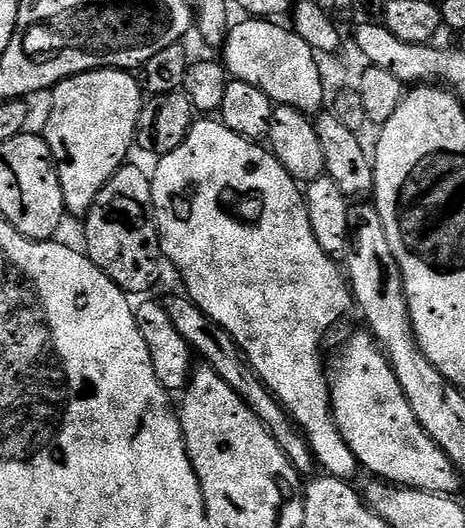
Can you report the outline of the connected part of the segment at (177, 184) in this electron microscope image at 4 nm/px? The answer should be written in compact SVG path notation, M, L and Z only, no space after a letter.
M196 120L193 121L190 132L174 152L163 155L159 159L156 171L151 171L152 195L154 196L154 208L156 209L156 227L160 233L160 253L165 259L172 261L174 269L180 273L184 281L187 297L202 312L206 312L219 326L226 328L230 336L240 345L240 351L252 366L252 373L257 374L266 384L266 388L282 403L288 411L288 417L300 427L300 433L308 441L308 447L312 450L312 457L318 463L325 475L345 480L355 479L358 463L354 452L342 440L336 423L332 420L332 397L328 391L328 376L326 365L324 366L324 354L320 351L320 345L324 337L347 316L353 313L354 299L348 285L348 280L343 269L338 267L337 259L328 258L326 252L318 245L318 239L314 237L314 228L310 228L310 216L304 203L304 190L301 183L294 181L290 172L278 164L278 160L272 155L271 149L265 148L259 141L238 136L238 132L230 132L223 122L219 120Z

